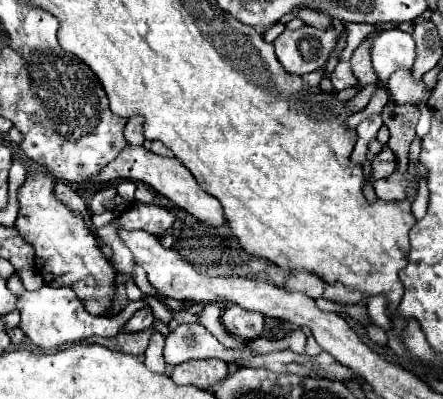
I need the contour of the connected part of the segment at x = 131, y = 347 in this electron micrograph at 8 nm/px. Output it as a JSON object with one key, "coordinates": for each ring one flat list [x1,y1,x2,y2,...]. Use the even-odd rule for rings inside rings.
{"coordinates":[[152,327,146,329,146,331,138,331,138,333,118,333,116,337,88,337,86,341,76,341,76,343,96,343,96,345,104,345,104,347,110,347,114,351,122,351,122,353,128,353,128,355,134,355,134,357,142,357,146,347,148,347,148,341,150,341,150,335,152,335]]}

